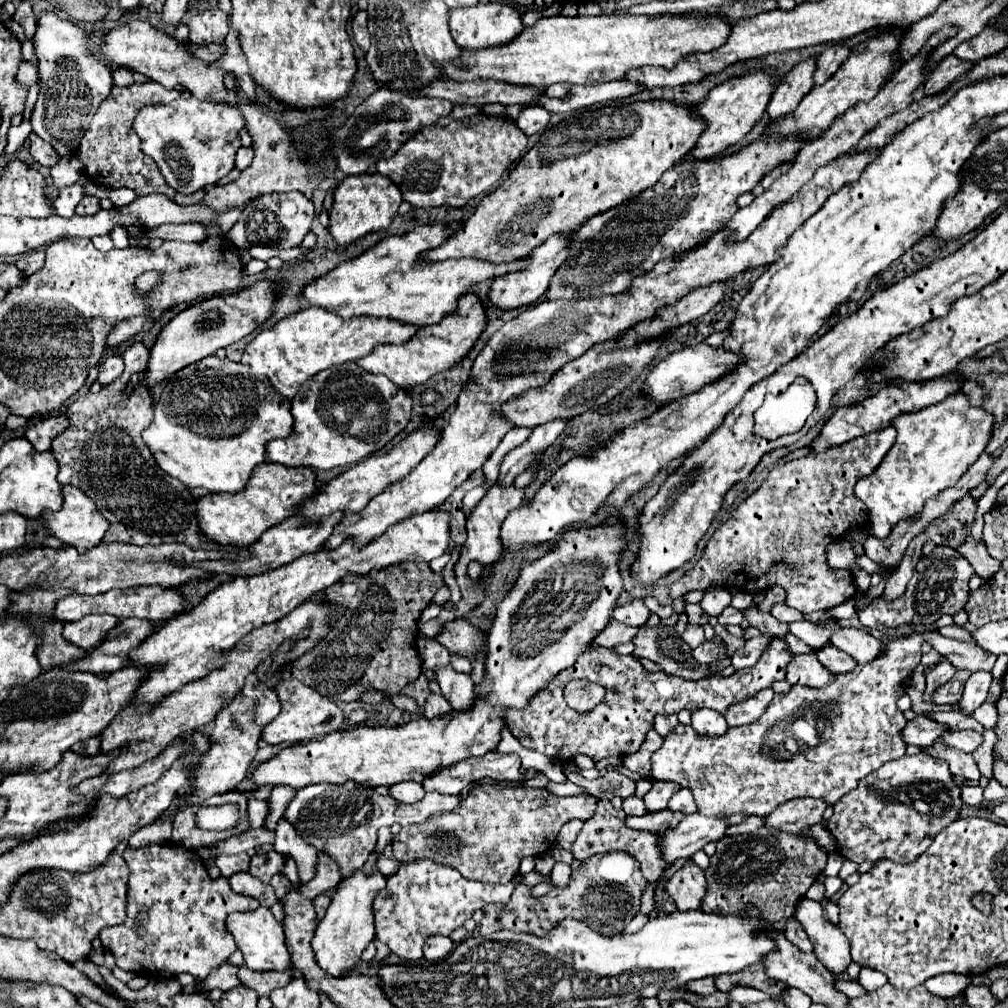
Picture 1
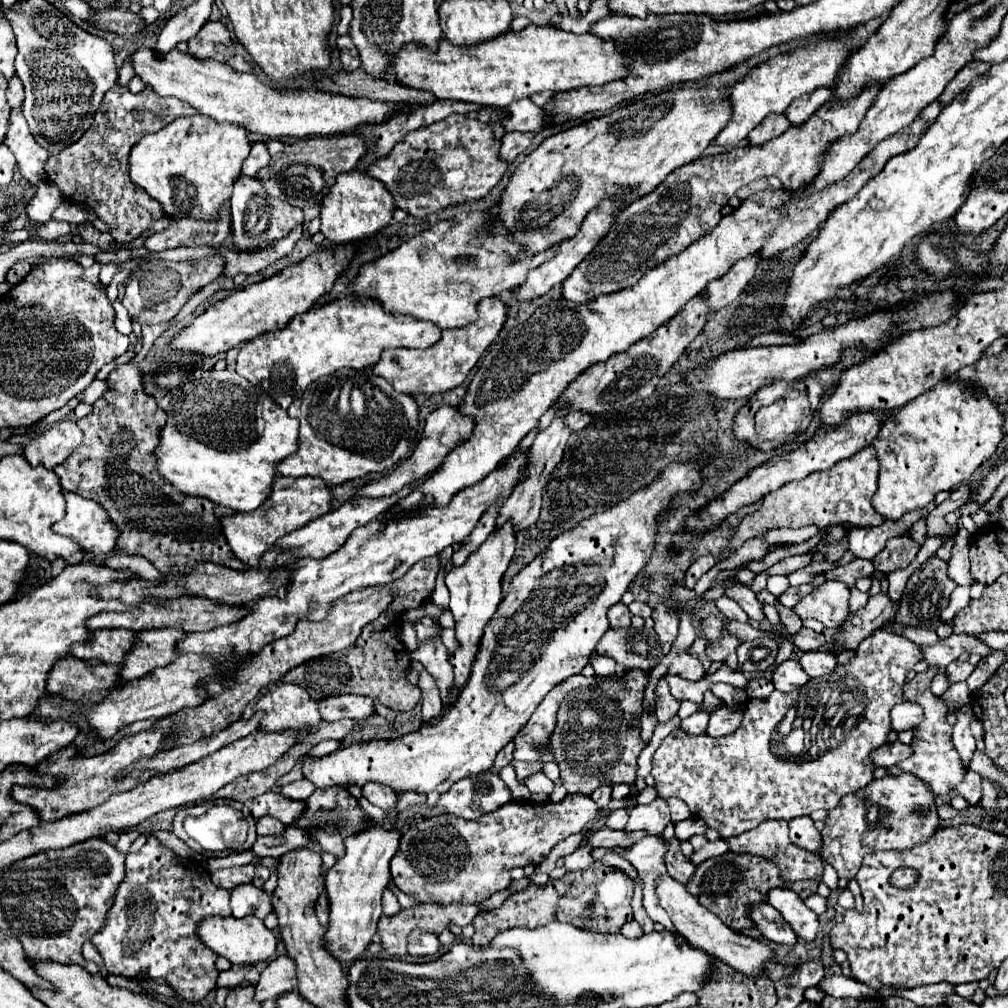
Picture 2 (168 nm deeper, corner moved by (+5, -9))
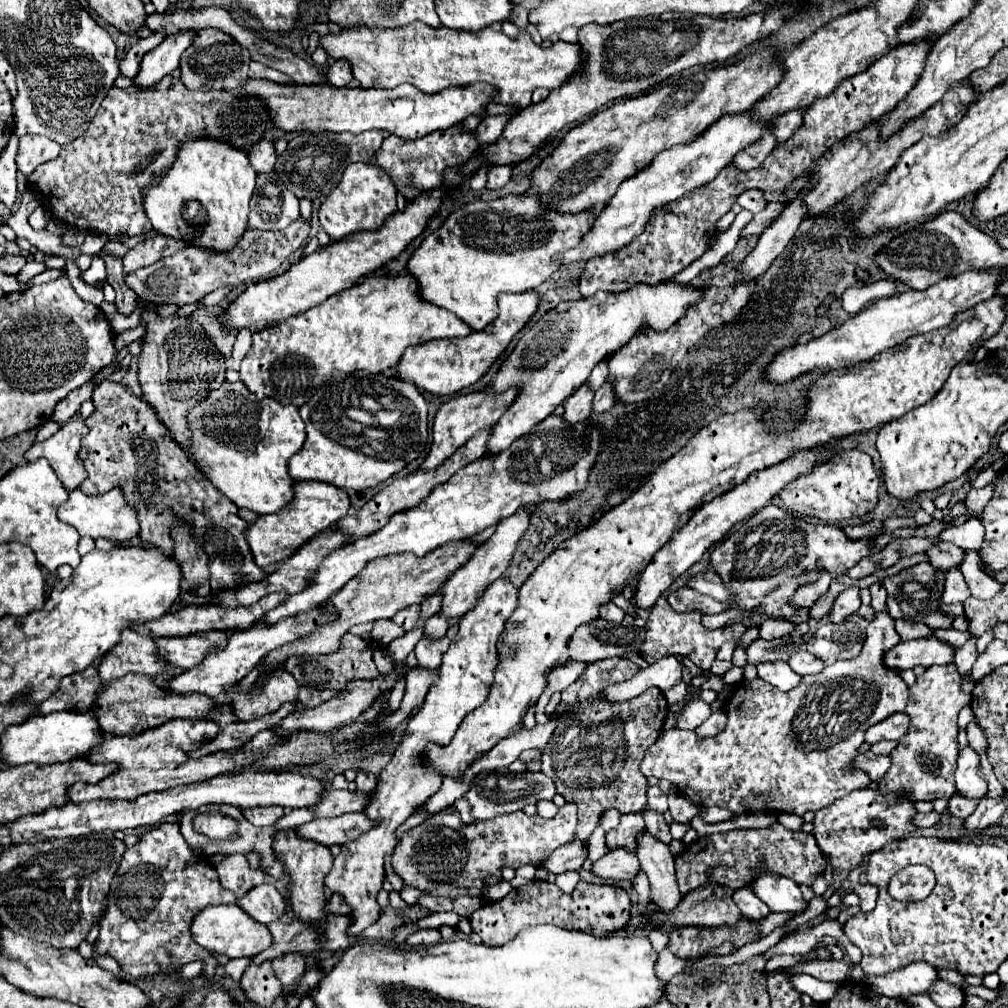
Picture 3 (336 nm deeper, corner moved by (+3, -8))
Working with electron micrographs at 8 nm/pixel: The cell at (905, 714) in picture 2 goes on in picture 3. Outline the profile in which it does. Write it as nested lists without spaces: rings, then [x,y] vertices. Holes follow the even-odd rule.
[[[896,713],[896,715],[890,715],[886,721],[880,721],[878,725],[872,725],[868,731],[866,731],[866,741],[870,745],[882,741],[882,739],[900,739],[906,729],[908,729],[908,719],[904,713]]]

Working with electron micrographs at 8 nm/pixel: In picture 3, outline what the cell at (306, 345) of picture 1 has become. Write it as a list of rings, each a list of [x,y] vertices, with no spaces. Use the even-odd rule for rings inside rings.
[[[370,275],[362,283],[332,295],[324,303],[308,309],[306,313],[298,313],[282,323],[268,325],[260,331],[252,333],[252,349],[242,359],[240,379],[256,397],[272,397],[282,405],[304,405],[308,397],[314,395],[314,389],[332,379],[332,369],[338,371],[358,371],[366,369],[370,373],[382,373],[392,369],[402,359],[402,353],[410,345],[420,345],[432,339],[444,337],[466,337],[472,329],[458,319],[454,313],[430,305],[418,297],[418,285],[414,285],[414,277],[406,275]]]

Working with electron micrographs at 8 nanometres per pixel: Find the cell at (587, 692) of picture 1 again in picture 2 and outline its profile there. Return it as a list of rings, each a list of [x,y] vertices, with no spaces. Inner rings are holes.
[[[626,670],[624,676],[624,686],[620,686],[614,678],[604,678],[604,690],[576,690],[568,694],[558,710],[558,724],[556,730],[552,732],[550,738],[550,752],[554,754],[558,766],[560,766],[560,778],[564,780],[564,786],[570,794],[590,794],[602,784],[634,784],[634,772],[636,772],[636,760],[644,744],[640,742],[638,736],[638,718],[642,712],[642,694],[646,686],[646,672],[642,670]],[[628,722],[634,722],[634,728],[628,728]],[[604,724],[604,730],[596,730]],[[570,774],[574,776],[576,782],[570,782]]]

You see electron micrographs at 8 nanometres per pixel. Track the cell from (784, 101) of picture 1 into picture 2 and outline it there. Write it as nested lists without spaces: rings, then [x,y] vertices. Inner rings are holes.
[[[770,114],[768,118],[764,118],[764,122],[760,122],[760,126],[756,126],[756,130],[752,130],[752,134],[748,136],[750,144],[766,144],[768,140],[784,134],[790,128],[790,120],[786,118],[786,114]]]

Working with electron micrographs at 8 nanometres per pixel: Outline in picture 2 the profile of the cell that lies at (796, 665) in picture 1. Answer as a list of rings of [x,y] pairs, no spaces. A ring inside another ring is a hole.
[[[786,660],[780,666],[774,668],[774,676],[772,682],[776,686],[776,690],[780,692],[792,692],[800,686],[804,686],[808,682],[808,674],[804,674],[804,668],[800,666],[798,660]]]

